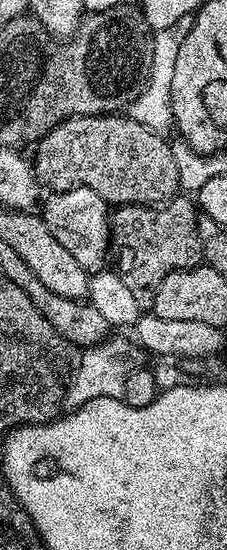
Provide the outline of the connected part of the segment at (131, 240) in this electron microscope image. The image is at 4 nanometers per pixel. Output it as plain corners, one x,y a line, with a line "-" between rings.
176,194
166,204
121,204
110,213
113,268
141,310
154,309
157,290
169,274
200,267
201,238
197,238
200,213
190,195

